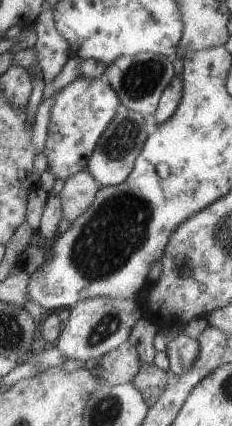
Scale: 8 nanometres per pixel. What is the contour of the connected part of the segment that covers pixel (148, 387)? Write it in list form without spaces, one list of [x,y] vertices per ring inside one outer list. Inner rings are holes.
[[[153,363],[137,364],[134,373],[132,384],[143,394],[147,407],[151,408],[163,394],[169,380],[169,372],[161,370]]]

